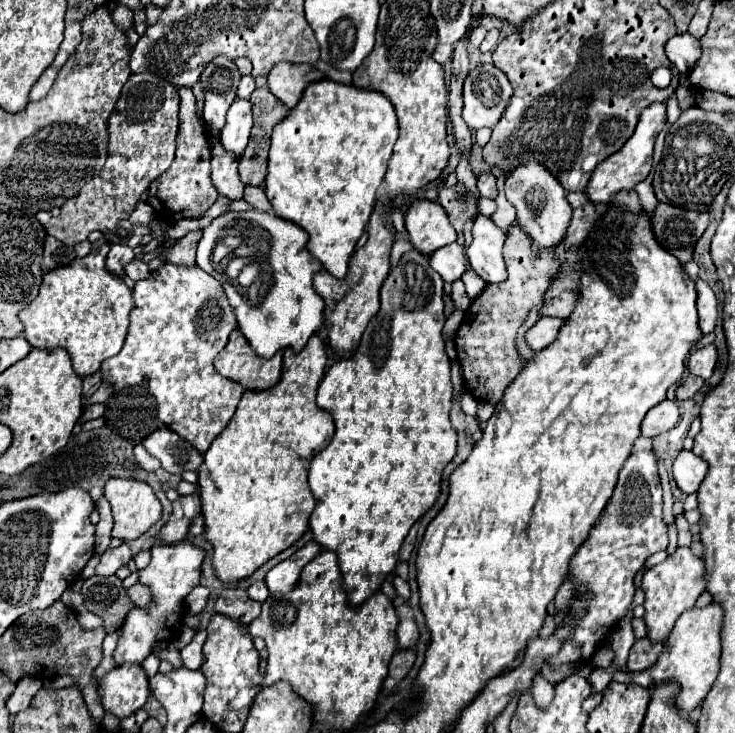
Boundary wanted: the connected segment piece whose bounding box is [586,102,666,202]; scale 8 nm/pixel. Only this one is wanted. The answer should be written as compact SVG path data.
M656 102L656 104L642 110L640 122L638 122L636 132L630 138L630 142L626 142L626 146L622 146L622 150L618 150L618 154L612 154L610 158L606 158L604 162L600 162L594 168L594 174L590 178L590 186L586 186L586 196L590 202L608 202L612 194L616 194L620 190L632 190L638 182L646 180L646 176L652 170L654 140L664 126L664 118L666 118L666 104Z

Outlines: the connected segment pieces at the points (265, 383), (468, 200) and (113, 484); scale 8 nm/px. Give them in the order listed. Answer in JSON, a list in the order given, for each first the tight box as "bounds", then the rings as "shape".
[{"bounds":[214,330,282,390],"shape":[[[234,330],[230,342],[214,360],[214,366],[222,376],[242,384],[244,390],[266,390],[280,380],[282,352],[274,354],[270,360],[262,360],[250,346],[246,346],[242,332]]]},{"bounds":[438,182,476,246],"shape":[[[458,182],[454,188],[448,188],[448,186],[440,186],[438,188],[440,192],[440,198],[438,202],[442,204],[442,208],[448,212],[448,218],[450,218],[450,224],[456,228],[458,232],[458,244],[462,246],[464,244],[464,234],[462,234],[462,228],[464,228],[464,222],[476,212],[476,202],[472,198],[472,194]]]},{"bounds":[104,478,162,542],"shape":[[[110,478],[104,486],[104,496],[108,498],[114,516],[112,538],[124,542],[136,540],[162,516],[162,506],[146,482]]]}]

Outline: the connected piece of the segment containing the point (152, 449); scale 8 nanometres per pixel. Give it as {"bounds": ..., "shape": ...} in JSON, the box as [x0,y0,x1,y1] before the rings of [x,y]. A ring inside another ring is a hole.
{"bounds":[142,428,204,474],"shape":[[[160,428],[152,432],[142,444],[152,456],[162,462],[162,468],[170,474],[182,474],[186,470],[198,472],[200,464],[204,462],[204,456],[170,428]]]}

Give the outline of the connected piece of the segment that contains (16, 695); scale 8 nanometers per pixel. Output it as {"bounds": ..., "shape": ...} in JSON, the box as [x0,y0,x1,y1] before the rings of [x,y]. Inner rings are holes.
{"bounds":[6,676,42,714],"shape":[[[24,676],[24,678],[16,684],[12,696],[10,696],[8,702],[6,702],[8,712],[10,712],[10,714],[18,714],[20,710],[26,710],[26,708],[30,706],[30,702],[32,702],[34,694],[36,694],[40,688],[42,688],[42,680],[40,680],[40,678]]]}

